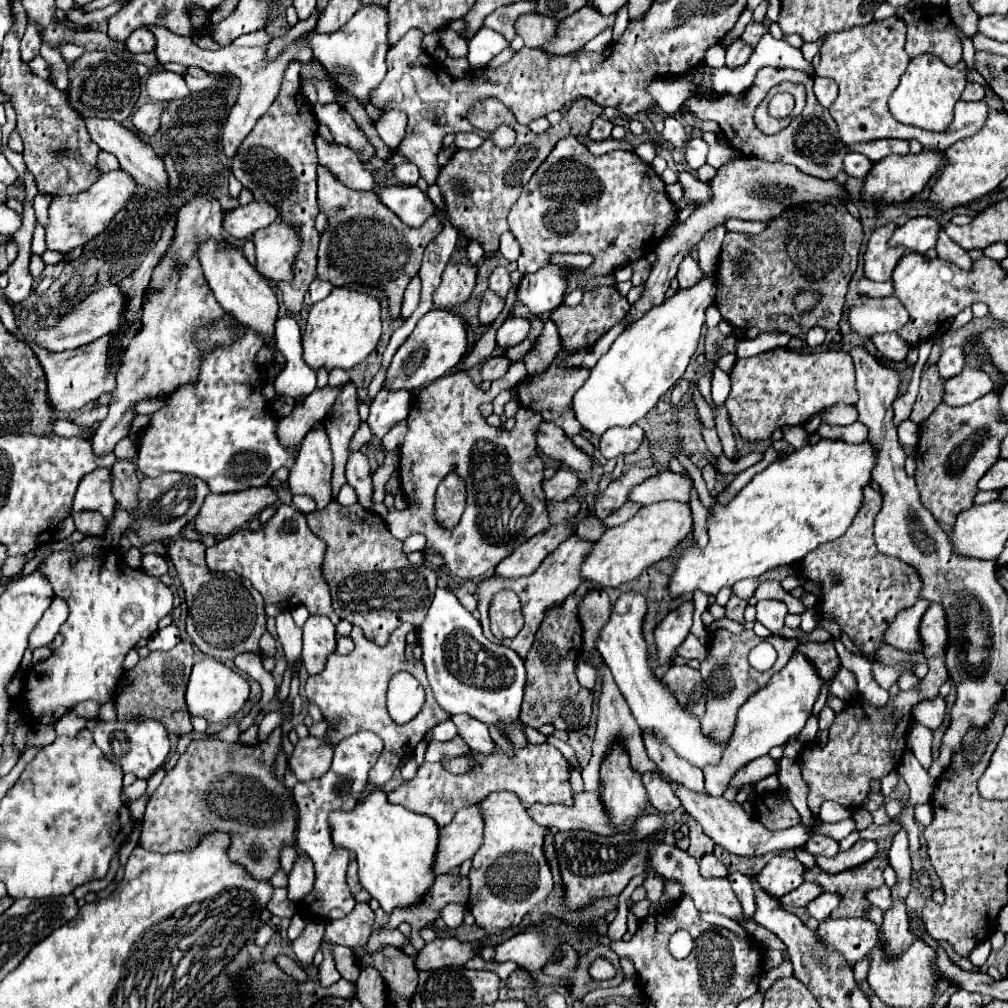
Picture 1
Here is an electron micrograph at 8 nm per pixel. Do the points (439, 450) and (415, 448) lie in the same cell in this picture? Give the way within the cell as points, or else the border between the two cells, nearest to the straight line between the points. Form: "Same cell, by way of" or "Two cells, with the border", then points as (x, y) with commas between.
Same cell, by way of (426, 441)

